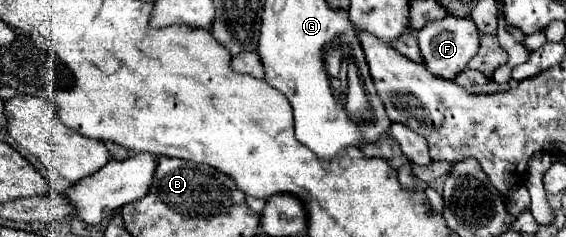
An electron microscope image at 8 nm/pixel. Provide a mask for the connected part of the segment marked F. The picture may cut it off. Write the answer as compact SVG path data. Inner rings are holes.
M447 16L443 20L427 22L427 26L423 26L417 34L417 42L421 48L421 56L425 60L425 66L433 76L445 78L445 80L455 80L455 76L479 52L479 38L481 38L481 32L477 30L475 22L471 22L471 18L459 18L459 16Z

